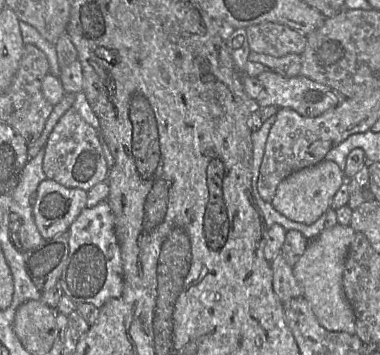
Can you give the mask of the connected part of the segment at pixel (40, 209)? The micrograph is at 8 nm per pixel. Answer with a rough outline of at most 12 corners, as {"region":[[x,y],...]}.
{"region":[[45,178],[33,216],[44,239],[69,230],[87,191]]}

